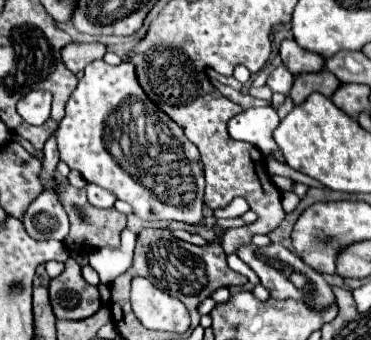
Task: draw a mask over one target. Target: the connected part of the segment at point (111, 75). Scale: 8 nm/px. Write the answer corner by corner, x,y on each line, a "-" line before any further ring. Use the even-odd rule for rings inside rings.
96,60
90,62
84,68
84,76
78,82
78,88
72,92
68,104
66,104
66,116
62,120
62,124
56,130
56,138
58,138
58,152
60,152
60,160
64,160
70,168
78,170
88,182
98,184
100,188
106,188
110,192
114,192
114,196
118,200
124,200
132,206
134,216
142,218
142,220
178,220
178,222
188,222
188,224
198,224
202,220
202,194
204,194
204,176
202,176
202,164
200,164
200,152
198,148
186,140
184,130
172,122
162,110
158,110
158,106
146,96
146,92
142,90
138,76
136,76
136,68
132,62
122,62
118,66
110,66
104,60
-
128,98
136,98
140,102
144,102
148,106
150,112
154,112
164,124
170,126
172,134
182,142
186,158
190,160
192,166
192,176
196,180
196,198
190,204
180,204
180,206
172,206
168,202
162,202
158,196
154,196
148,188
144,188
140,182
136,182
126,170
122,170
118,166
118,162
114,160
114,156
110,154
110,150
106,148
104,142
104,126
106,120
110,120
114,114
122,112
122,104
126,104

